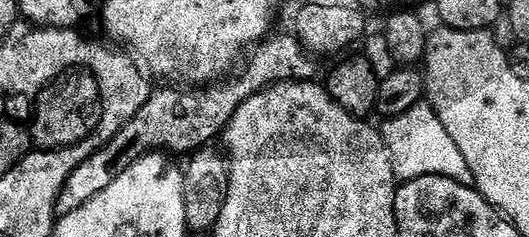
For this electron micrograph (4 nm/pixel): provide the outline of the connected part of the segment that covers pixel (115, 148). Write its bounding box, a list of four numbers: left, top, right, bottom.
[56,35,317,217]

